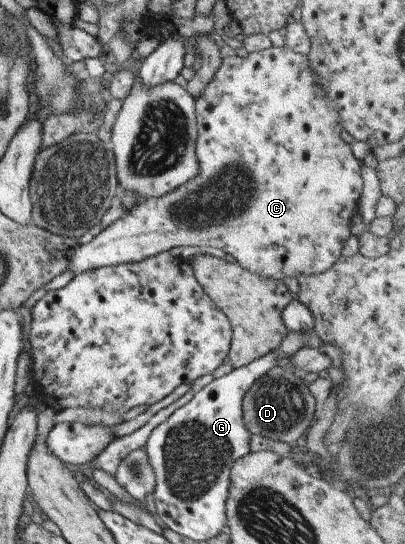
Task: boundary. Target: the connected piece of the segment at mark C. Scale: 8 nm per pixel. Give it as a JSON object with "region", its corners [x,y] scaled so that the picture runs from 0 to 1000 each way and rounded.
{"region":[[[669,85],[644,96],[620,96],[605,105],[556,101],[526,147],[501,162],[496,176],[481,180],[481,195],[486,246],[491,246],[481,279],[491,296],[491,320],[398,364],[358,366],[343,375],[333,375],[323,386],[254,421],[249,430],[220,445],[205,447],[200,456],[190,456],[170,478],[170,496],[180,504],[195,504],[259,489],[348,482],[348,478],[363,478],[363,474],[442,452],[501,452],[501,456],[528,452],[575,471],[615,500],[627,500],[649,511],[699,517],[709,509],[788,507],[788,504],[807,500],[842,474],[847,452],[869,432],[864,423],[869,399],[884,388],[884,369],[896,347],[894,298],[874,287],[862,263],[844,256],[847,232],[837,224],[832,195],[807,182],[798,162],[783,154],[783,140],[763,129],[763,107],[738,96],[714,92],[704,85]]]}

